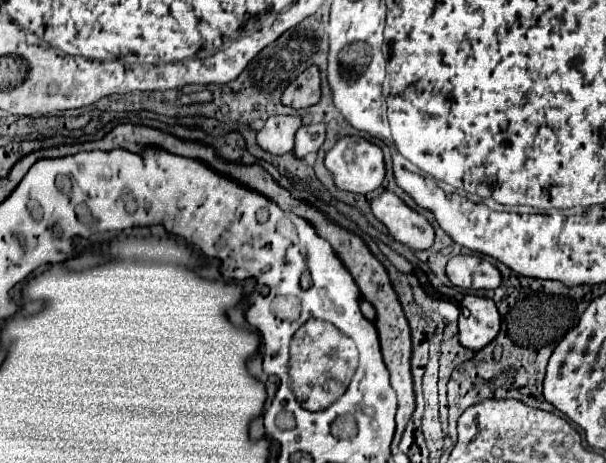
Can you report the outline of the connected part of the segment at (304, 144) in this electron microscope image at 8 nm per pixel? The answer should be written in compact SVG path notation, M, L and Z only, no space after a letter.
M316 122L316 124L306 124L296 132L296 146L294 154L298 158L304 158L310 152L318 152L318 148L324 144L326 138L326 124Z

